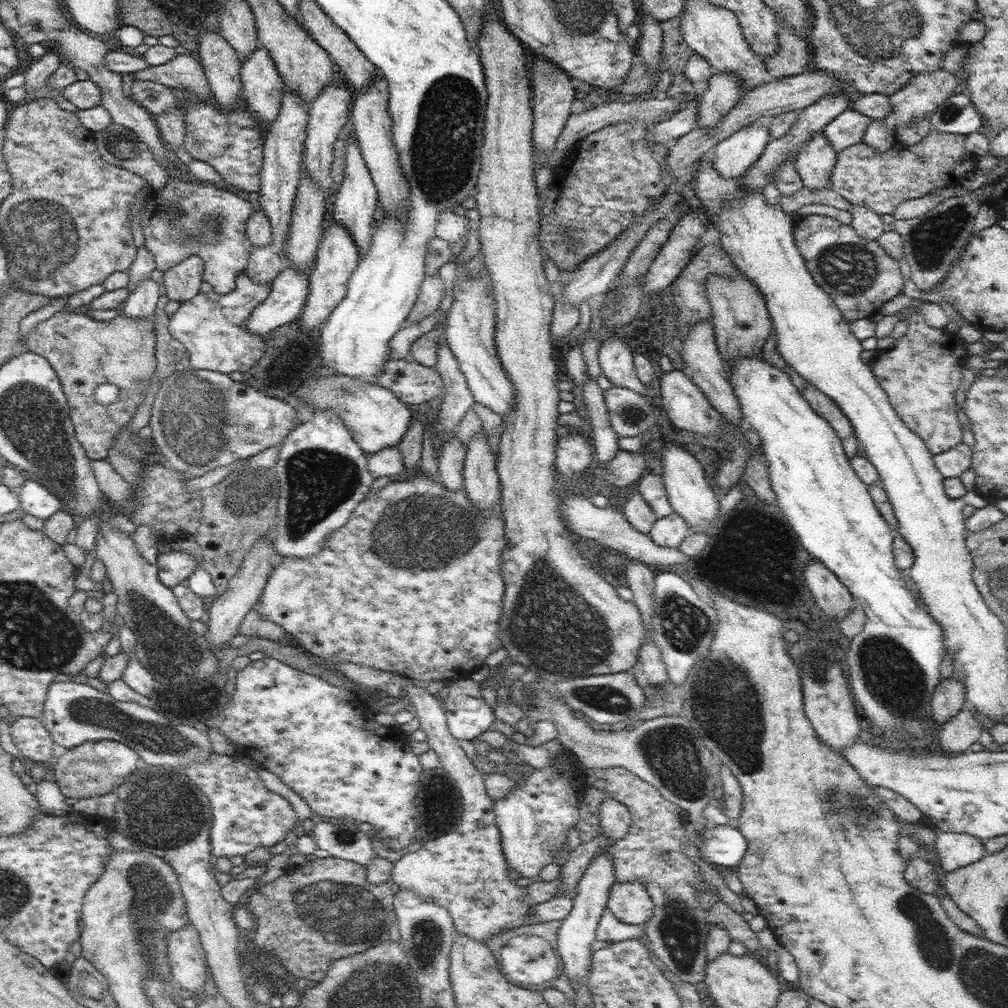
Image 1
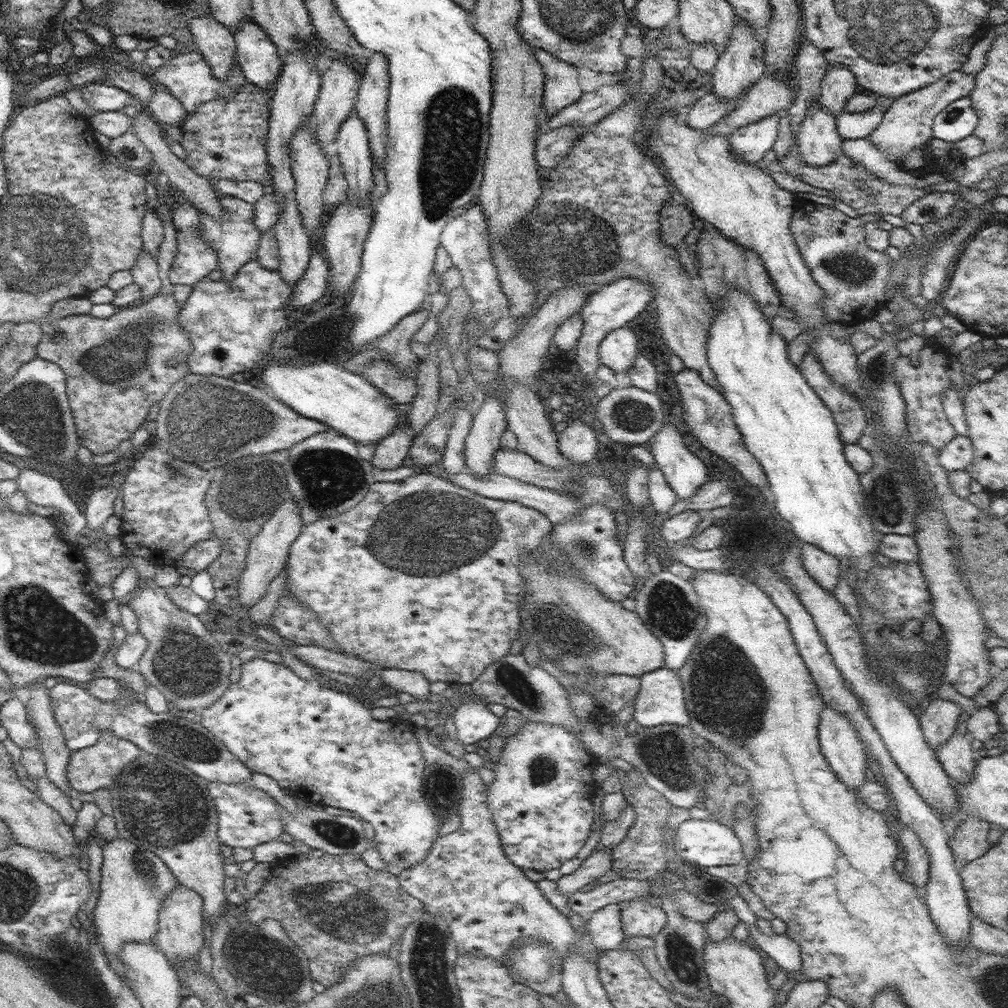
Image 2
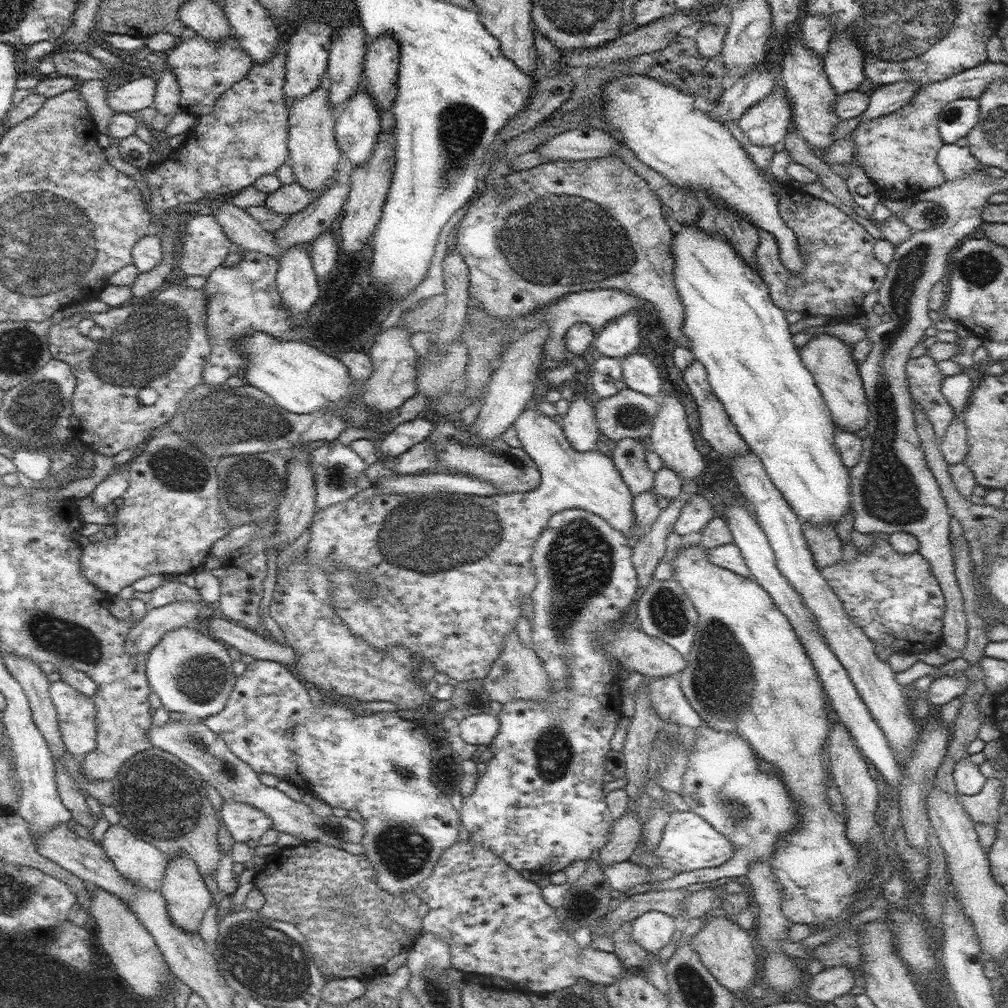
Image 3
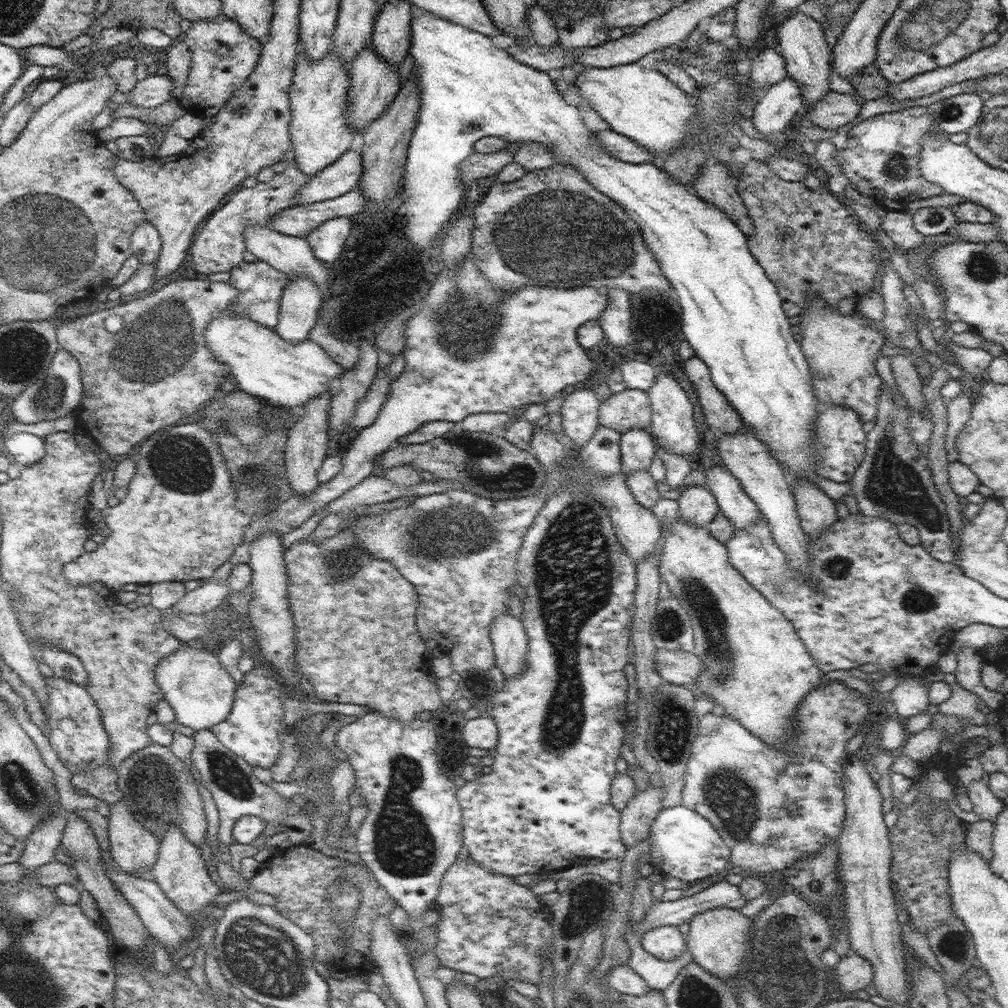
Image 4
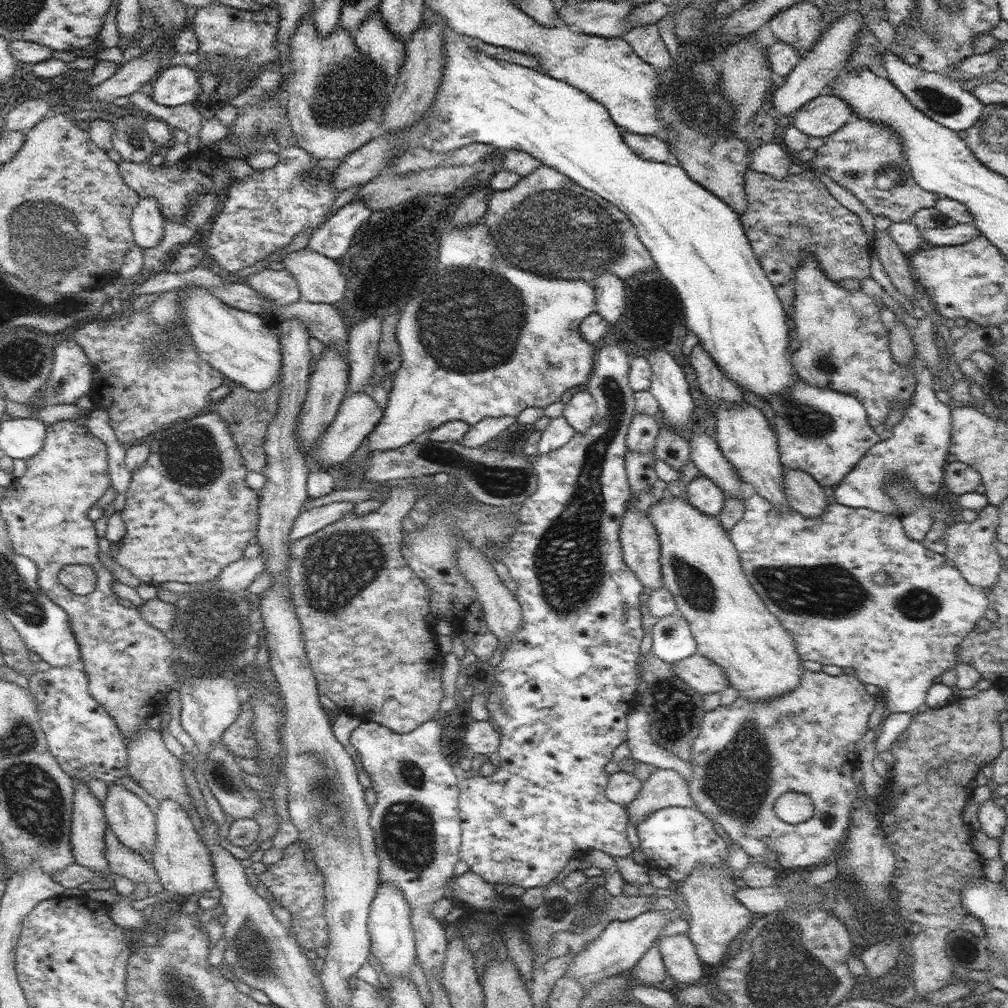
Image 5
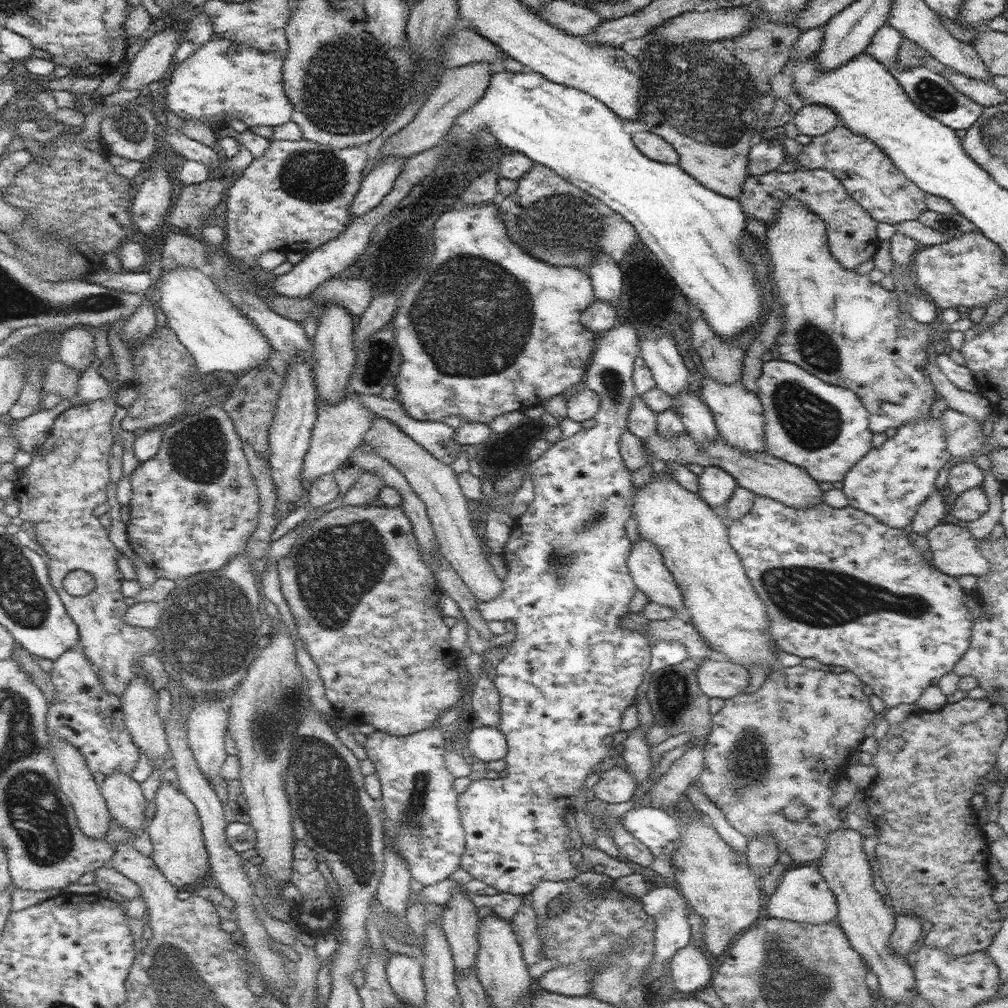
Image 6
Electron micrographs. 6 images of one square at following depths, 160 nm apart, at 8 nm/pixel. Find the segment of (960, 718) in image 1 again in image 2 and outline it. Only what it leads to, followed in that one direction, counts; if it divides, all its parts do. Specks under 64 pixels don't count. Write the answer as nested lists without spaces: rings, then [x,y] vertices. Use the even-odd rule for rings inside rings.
[[[956,730],[946,744],[940,745],[935,752],[942,768],[955,784],[969,782],[973,778],[977,765],[974,752],[972,752],[972,740],[974,739],[970,733]]]

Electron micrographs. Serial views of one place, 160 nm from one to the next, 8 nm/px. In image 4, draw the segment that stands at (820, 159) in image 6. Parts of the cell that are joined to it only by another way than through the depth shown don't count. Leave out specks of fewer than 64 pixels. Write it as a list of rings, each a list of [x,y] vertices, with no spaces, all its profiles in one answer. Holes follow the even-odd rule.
[[[908,106],[901,111],[872,116],[852,127],[848,134],[848,146],[837,152],[838,163],[850,184],[861,195],[873,200],[884,210],[905,211],[911,202],[944,194],[944,189],[934,182],[928,182],[920,173],[920,150],[924,146],[922,145],[924,138],[926,136],[944,138],[944,135],[944,131],[932,119],[929,106]]]

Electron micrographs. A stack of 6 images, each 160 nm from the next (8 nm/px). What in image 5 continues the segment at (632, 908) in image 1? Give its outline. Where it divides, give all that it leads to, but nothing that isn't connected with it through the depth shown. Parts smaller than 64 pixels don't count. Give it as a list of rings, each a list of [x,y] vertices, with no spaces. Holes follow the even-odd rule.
[[[688,934],[663,936],[660,950],[667,972],[678,983],[692,984],[704,978],[704,966]]]

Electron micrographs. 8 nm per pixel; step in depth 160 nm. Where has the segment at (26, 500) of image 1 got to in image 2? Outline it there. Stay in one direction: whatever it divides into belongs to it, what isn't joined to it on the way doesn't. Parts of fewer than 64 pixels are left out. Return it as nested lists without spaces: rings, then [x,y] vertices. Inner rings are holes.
[[[32,468],[20,470],[17,478],[18,491],[22,491],[30,502],[40,506],[52,506],[62,514],[72,514],[78,532],[87,527],[85,514],[78,509],[76,501],[66,493],[63,480],[49,477]]]

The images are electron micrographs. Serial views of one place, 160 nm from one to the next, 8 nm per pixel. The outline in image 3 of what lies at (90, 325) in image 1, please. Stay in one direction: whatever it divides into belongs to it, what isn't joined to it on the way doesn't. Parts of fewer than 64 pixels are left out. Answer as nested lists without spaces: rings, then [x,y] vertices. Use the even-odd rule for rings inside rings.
[[[170,285],[168,288],[161,292],[157,292],[140,301],[131,301],[129,306],[110,307],[106,312],[83,314],[76,313],[71,317],[62,320],[60,323],[53,323],[50,327],[50,340],[48,340],[48,350],[52,353],[54,359],[63,360],[69,364],[71,371],[77,378],[77,385],[71,398],[71,426],[74,435],[77,435],[79,440],[86,449],[90,451],[100,452],[100,454],[106,456],[116,456],[122,450],[136,450],[149,440],[155,431],[161,430],[166,427],[170,419],[174,419],[178,407],[180,407],[181,400],[197,386],[203,383],[202,371],[204,370],[205,364],[209,359],[209,353],[211,352],[211,344],[209,343],[208,331],[207,331],[207,298],[205,297],[204,289],[194,289],[193,287],[182,286],[182,285]],[[91,317],[97,326],[100,326],[104,330],[104,336],[99,341],[92,341],[89,337],[85,337],[78,333],[78,323],[83,319]],[[142,388],[154,388],[158,393],[158,399],[152,406],[144,406],[138,399],[138,394]]]

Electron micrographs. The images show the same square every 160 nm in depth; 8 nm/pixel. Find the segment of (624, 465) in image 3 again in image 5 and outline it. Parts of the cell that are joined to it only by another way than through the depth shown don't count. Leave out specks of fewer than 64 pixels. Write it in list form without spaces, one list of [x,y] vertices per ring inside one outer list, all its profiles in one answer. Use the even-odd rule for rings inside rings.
[[[635,414],[627,432],[628,450],[639,453],[654,452],[660,427],[659,417]]]

